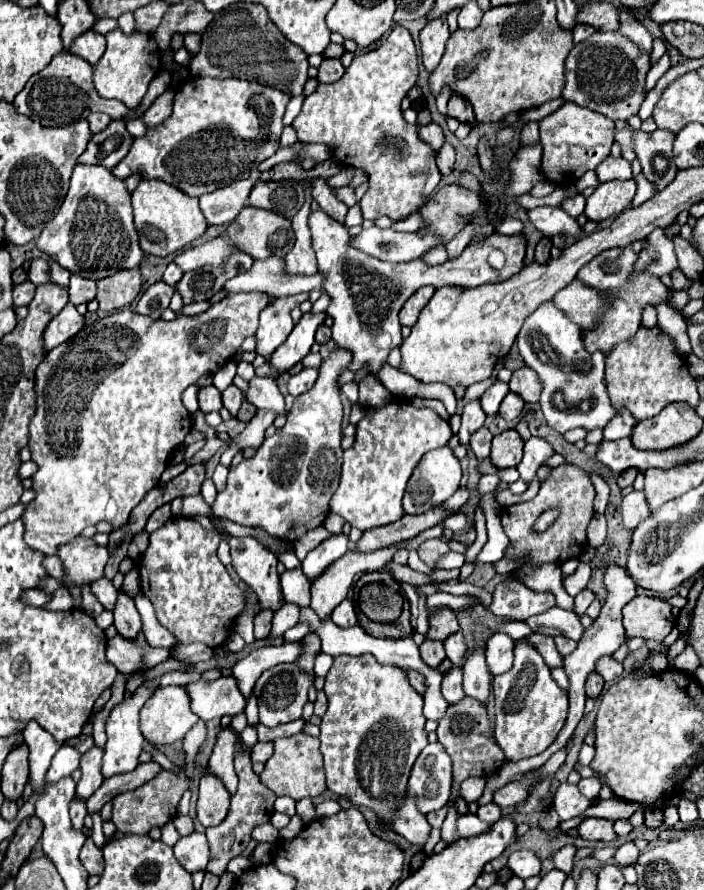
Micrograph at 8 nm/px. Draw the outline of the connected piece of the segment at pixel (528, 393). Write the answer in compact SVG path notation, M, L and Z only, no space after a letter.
M520 368L514 370L514 376L510 380L510 392L516 392L524 402L534 404L540 400L540 378L536 376L536 372L532 372L530 368Z

